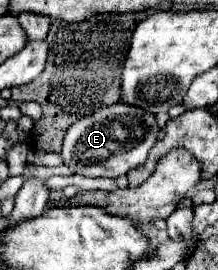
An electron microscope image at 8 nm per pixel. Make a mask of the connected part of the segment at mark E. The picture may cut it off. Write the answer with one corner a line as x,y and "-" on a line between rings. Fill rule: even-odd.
115,104
79,118
63,138
61,160
73,174
87,178
117,178
141,166
157,140
157,120
129,104

